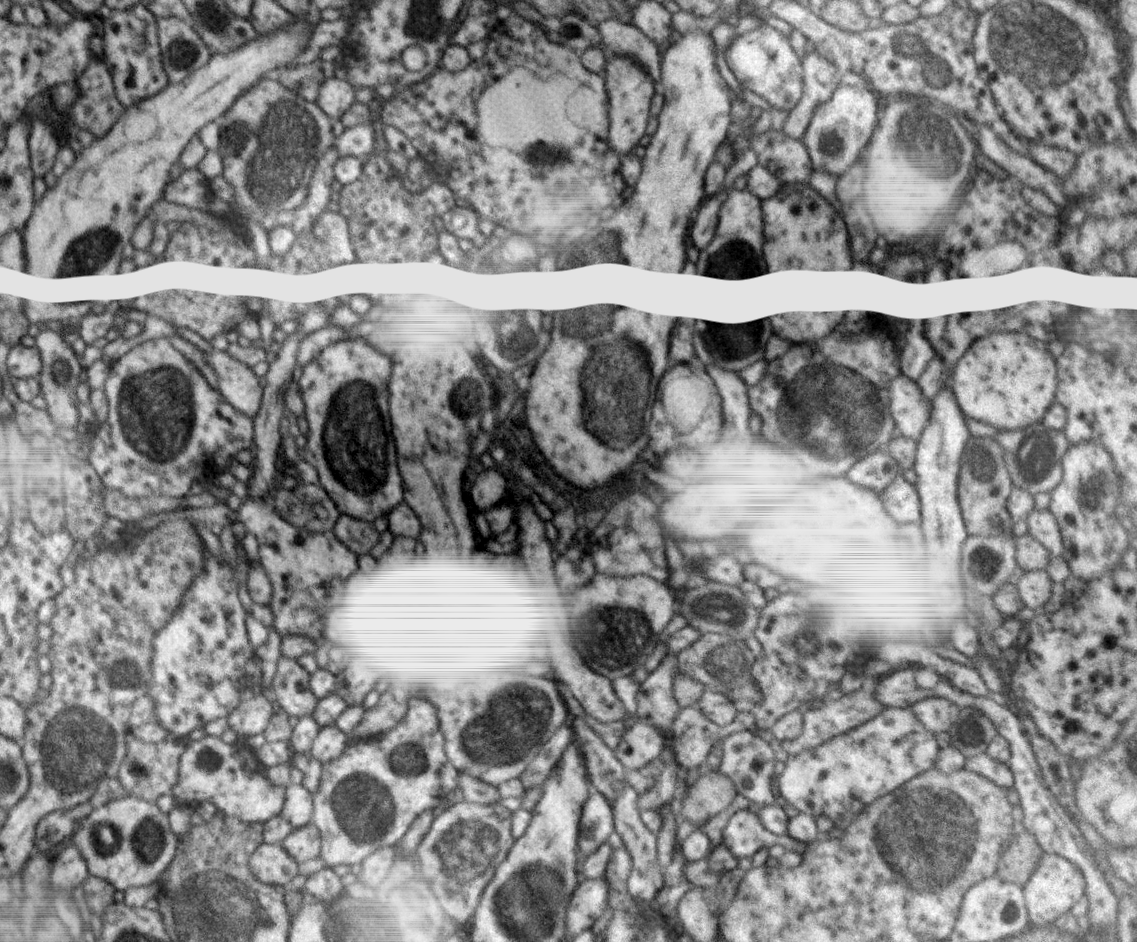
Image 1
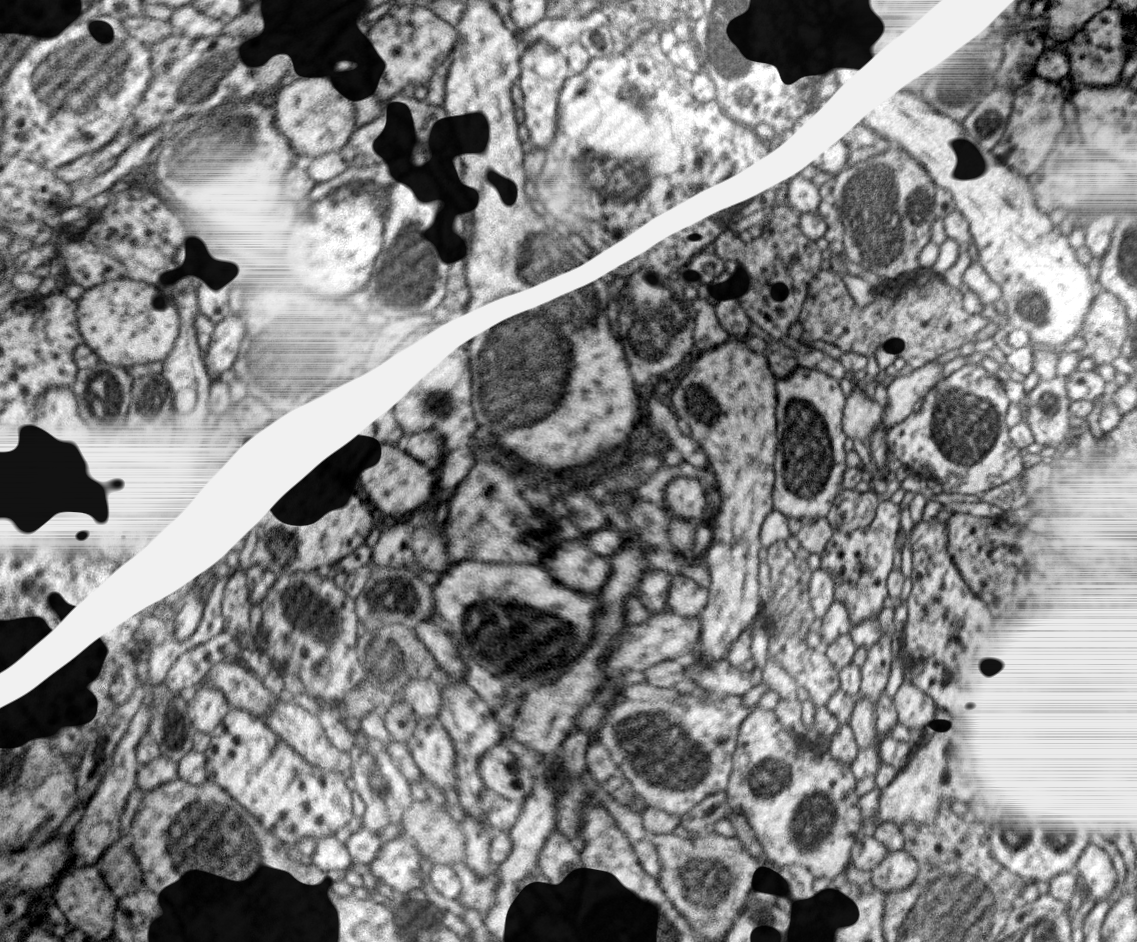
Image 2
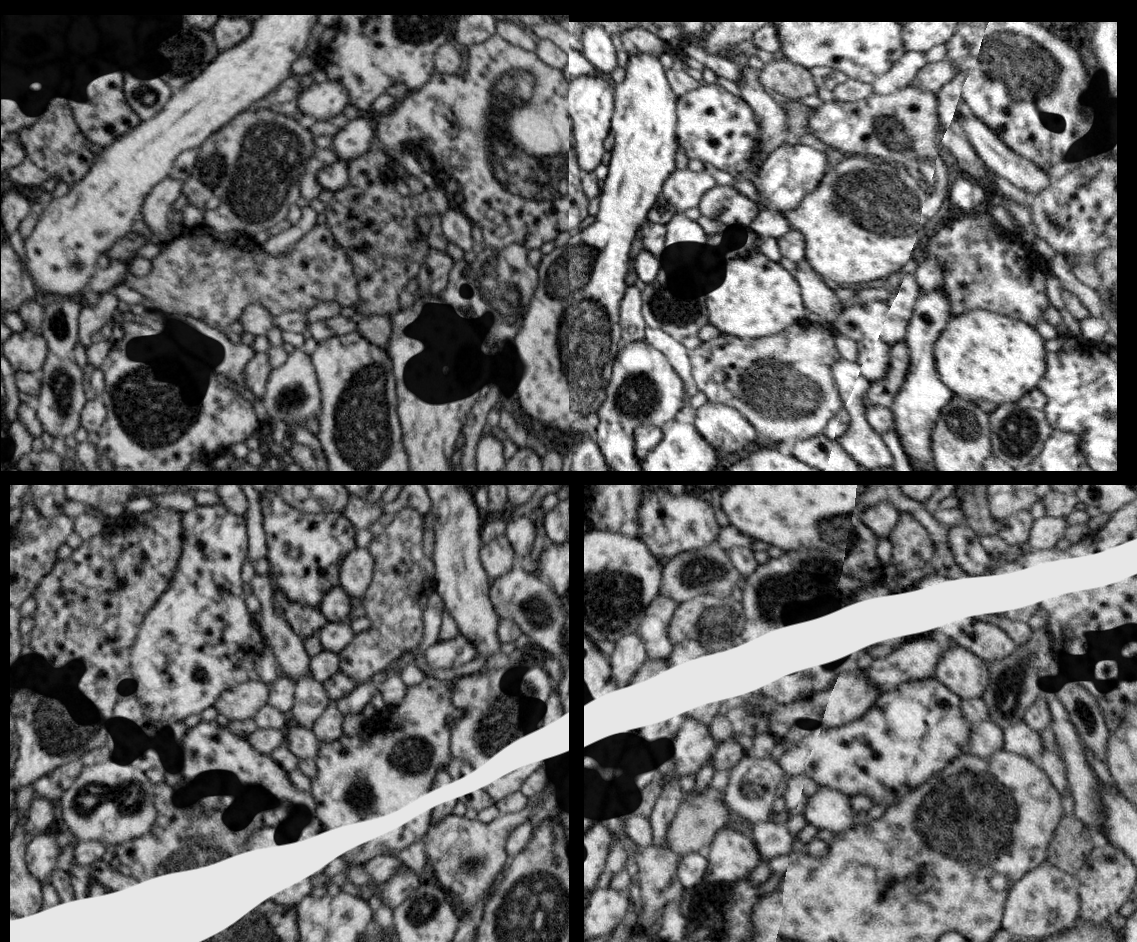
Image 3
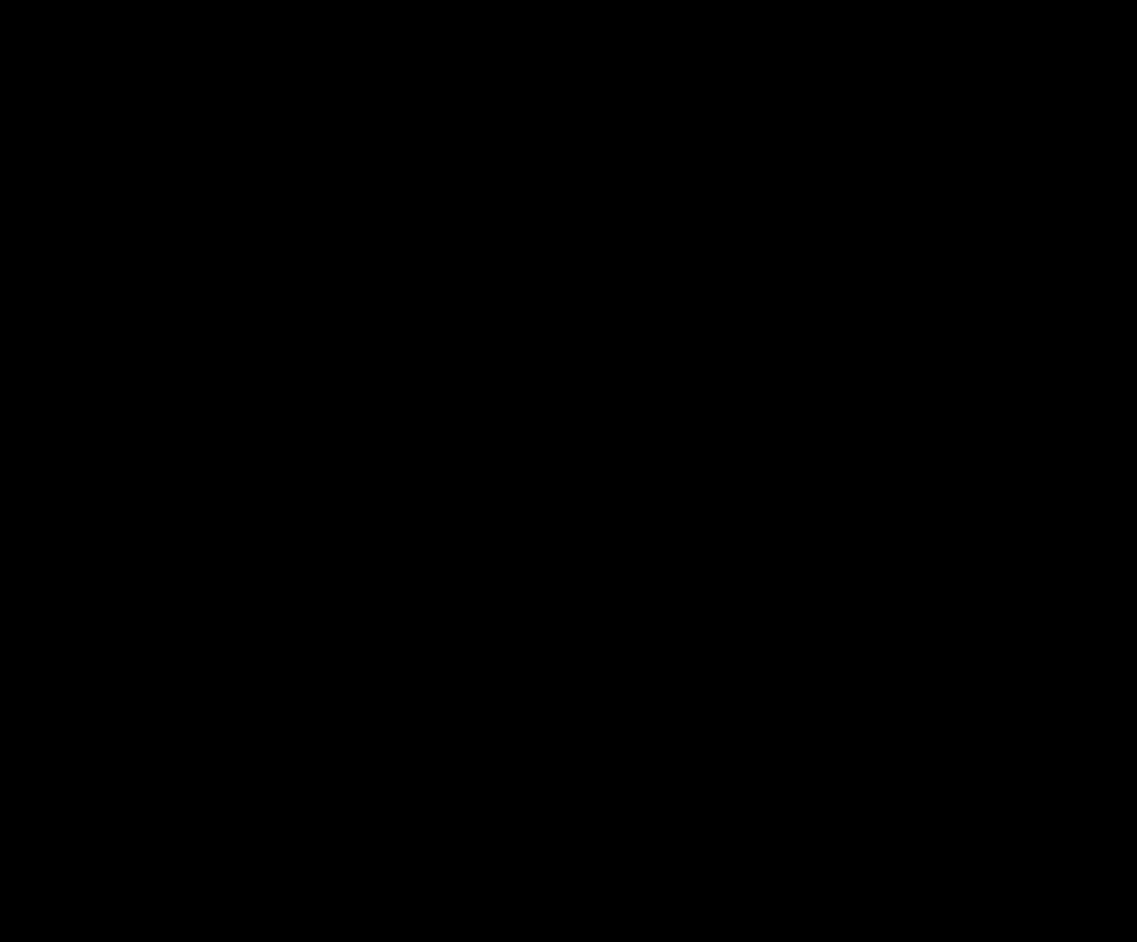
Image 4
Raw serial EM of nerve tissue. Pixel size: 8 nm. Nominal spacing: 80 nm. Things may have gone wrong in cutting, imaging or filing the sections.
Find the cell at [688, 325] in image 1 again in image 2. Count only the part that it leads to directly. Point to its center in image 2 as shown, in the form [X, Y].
[449, 311]

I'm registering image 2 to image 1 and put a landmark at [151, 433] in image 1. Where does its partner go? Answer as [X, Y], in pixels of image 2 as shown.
[968, 444]

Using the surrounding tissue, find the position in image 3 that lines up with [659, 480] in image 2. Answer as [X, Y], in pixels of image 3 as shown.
[504, 443]

